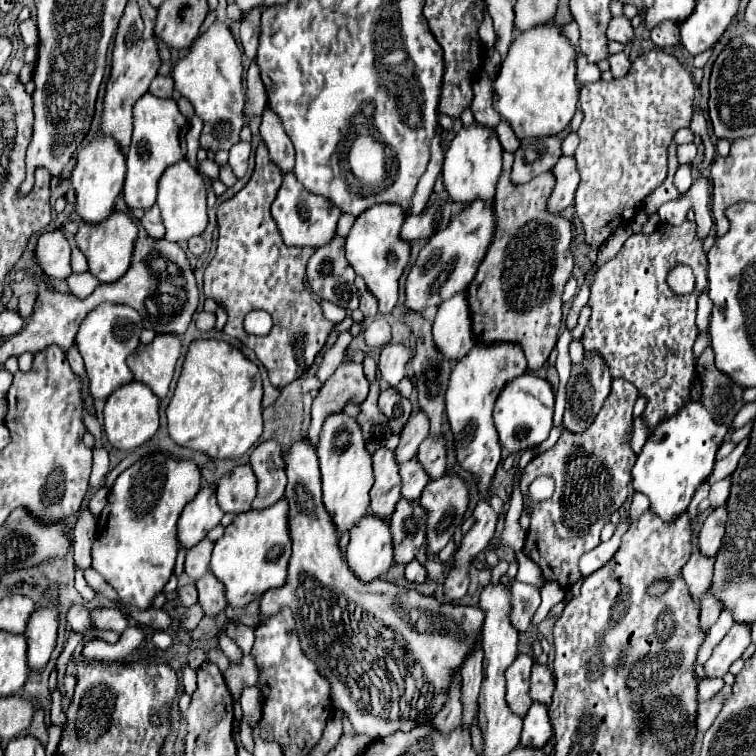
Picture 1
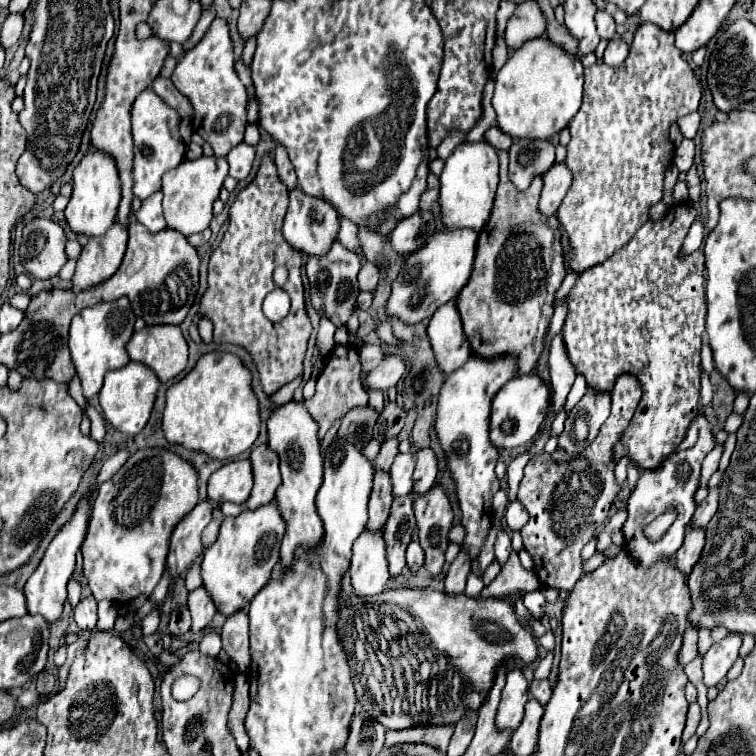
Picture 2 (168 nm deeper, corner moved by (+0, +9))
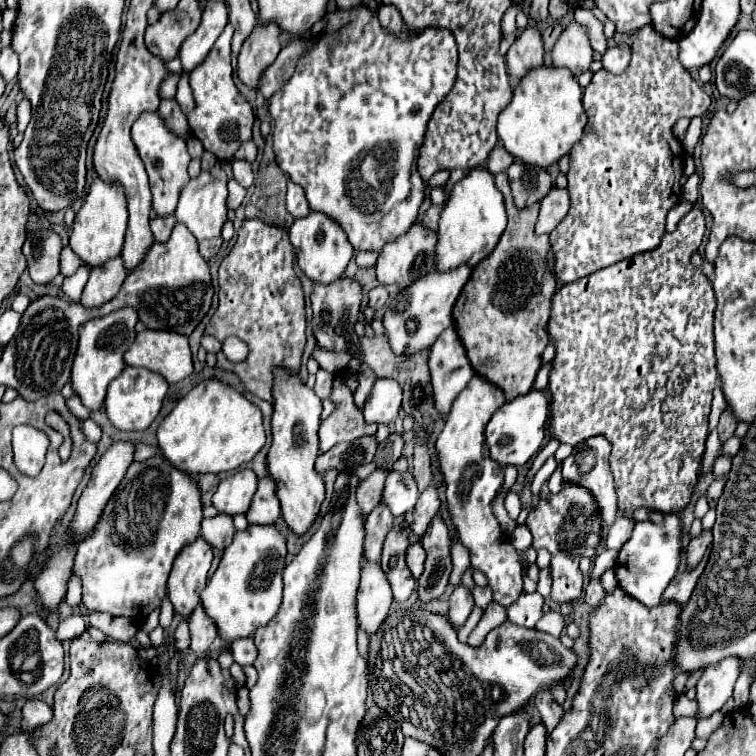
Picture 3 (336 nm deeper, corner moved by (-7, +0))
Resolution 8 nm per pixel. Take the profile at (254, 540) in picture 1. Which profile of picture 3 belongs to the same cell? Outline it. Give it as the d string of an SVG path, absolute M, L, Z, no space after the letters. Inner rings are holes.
M248 525L246 531L238 531L232 543L224 549L218 569L212 579L206 583L202 591L204 611L216 621L218 635L226 641L234 641L240 637L250 637L256 627L266 625L278 611L282 601L282 569L286 559L286 537L276 525Z

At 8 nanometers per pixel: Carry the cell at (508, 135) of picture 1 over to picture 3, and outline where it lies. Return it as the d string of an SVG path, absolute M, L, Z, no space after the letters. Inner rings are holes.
M496 145L496 147L492 149L492 153L488 155L486 169L496 175L496 173L500 173L500 171L506 171L512 163L514 163L514 157L512 157L502 145Z

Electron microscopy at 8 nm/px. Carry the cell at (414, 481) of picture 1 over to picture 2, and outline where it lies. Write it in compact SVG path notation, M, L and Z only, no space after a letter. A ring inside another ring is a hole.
M397 454L389 472L393 484L393 496L407 496L411 492L413 466L415 466L413 454Z

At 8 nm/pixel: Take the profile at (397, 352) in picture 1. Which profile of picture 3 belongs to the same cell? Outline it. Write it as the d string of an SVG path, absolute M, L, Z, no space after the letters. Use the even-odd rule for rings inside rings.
M376 379L366 403L364 419L368 423L394 423L400 411L402 387L396 379Z

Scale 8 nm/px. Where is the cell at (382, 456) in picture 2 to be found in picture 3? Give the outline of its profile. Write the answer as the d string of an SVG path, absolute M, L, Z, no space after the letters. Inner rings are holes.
M376 469L370 477L366 477L358 487L358 503L362 509L362 515L368 515L382 499L384 483L386 483L386 469Z

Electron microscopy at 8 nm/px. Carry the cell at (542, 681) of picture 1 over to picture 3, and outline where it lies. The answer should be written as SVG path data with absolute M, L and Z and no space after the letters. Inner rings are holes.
M540 691L540 693L536 695L536 707L538 707L540 715L542 715L542 723L546 725L548 733L550 733L550 731L558 725L560 717L564 715L562 705L556 703L548 691Z

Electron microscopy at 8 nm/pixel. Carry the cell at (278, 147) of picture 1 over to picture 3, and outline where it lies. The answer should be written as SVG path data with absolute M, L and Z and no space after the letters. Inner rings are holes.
M288 179L288 195L286 195L286 209L288 213L298 219L298 217L306 217L310 213L306 195L302 191L302 187L298 187L292 179Z

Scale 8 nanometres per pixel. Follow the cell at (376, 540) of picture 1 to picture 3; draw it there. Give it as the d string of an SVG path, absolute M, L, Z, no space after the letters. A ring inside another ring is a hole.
M378 563L362 565L362 579L358 587L358 625L368 633L376 633L380 623L388 617L392 603L390 583L386 583L386 573Z

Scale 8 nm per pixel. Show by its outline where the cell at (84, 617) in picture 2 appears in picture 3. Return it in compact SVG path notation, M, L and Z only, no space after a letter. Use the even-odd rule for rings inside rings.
M90 613L88 615L88 621L92 627L100 629L106 633L106 637L110 641L120 641L120 643L128 643L134 633L136 633L136 623L132 623L130 619L126 617L114 617L110 613Z

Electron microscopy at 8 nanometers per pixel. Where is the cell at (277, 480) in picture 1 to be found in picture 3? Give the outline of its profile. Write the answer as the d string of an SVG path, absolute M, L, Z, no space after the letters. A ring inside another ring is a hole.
M270 475L258 479L258 491L254 495L254 501L246 513L248 523L256 525L272 525L280 517L280 501L276 497L276 479Z

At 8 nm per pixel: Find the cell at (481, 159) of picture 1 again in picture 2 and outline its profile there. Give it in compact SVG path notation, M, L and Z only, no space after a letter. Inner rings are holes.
M487 142L477 144L459 144L455 152L445 160L445 168L441 172L441 192L439 192L439 204L441 204L441 222L445 230L457 230L457 228L471 228L475 232L481 232L481 228L487 224L495 190L499 184L499 160L497 152Z

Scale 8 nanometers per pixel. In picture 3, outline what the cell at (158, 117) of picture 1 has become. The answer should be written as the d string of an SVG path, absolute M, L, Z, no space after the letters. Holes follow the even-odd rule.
M144 111L136 123L132 125L132 141L146 165L146 173L150 177L150 189L152 189L152 209L156 215L168 215L174 213L180 189L188 183L188 163L190 153L186 149L186 141L178 139L168 127L166 121L160 119L158 111Z

